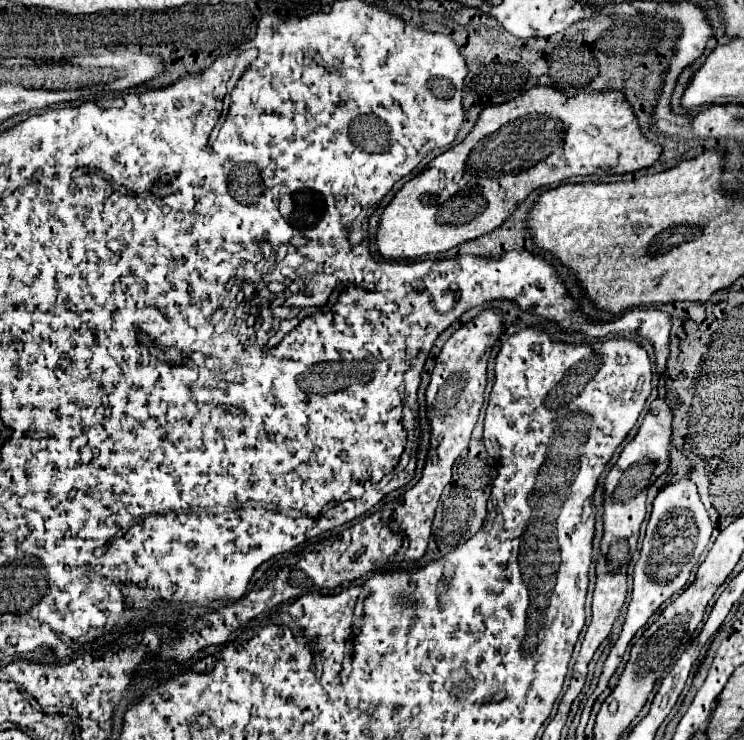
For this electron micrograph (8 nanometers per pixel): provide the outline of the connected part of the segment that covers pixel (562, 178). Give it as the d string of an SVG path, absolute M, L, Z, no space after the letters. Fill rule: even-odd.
M534 86L530 88L528 92L524 92L522 96L518 96L516 100L512 102L506 102L506 104L496 104L496 106L486 106L474 128L470 130L470 134L456 146L452 146L450 150L446 150L444 154L440 154L438 158L434 158L434 166L426 168L422 174L414 176L412 180L408 180L398 192L396 196L392 198L392 202L384 208L382 212L382 218L380 218L380 226L376 230L376 248L378 252L384 256L384 258L418 258L418 256L424 256L424 254L438 254L438 252L446 252L466 240L472 240L472 238L478 238L482 234L488 234L492 232L494 228L498 228L514 210L516 206L530 194L534 192L536 188L542 188L542 186L548 186L548 184L556 184L556 182L566 182L566 180L572 180L572 178L578 178L578 176L598 176L598 178L604 178L604 176L612 176L612 174L624 174L624 172L636 172L640 168L648 168L652 166L658 156L660 156L662 148L660 144L652 142L652 140L646 140L642 134L640 134L640 128L638 128L638 122L632 114L632 108L630 104L624 100L624 96L620 92L580 92L576 96L564 96L562 92L554 90L554 88L546 88L546 86Z

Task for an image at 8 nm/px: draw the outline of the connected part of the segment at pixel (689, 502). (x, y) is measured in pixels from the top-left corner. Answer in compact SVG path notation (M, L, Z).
M682 478L658 492L658 496L652 504L652 514L650 514L648 526L646 526L642 552L634 566L634 588L632 588L632 600L628 604L628 612L626 612L626 622L624 622L618 642L614 644L612 652L608 654L608 658L604 662L604 670L600 674L596 690L592 692L592 696L586 702L586 708L584 708L586 712L590 712L598 694L608 686L608 680L614 674L614 670L618 668L618 664L624 656L624 650L630 644L630 640L634 638L634 634L648 622L648 618L664 602L668 602L676 592L680 592L684 588L684 584L688 582L688 578L692 574L692 568L696 566L698 558L702 556L702 552L710 540L710 534L712 534L712 524L710 524L708 512L698 496L696 484L690 478Z

